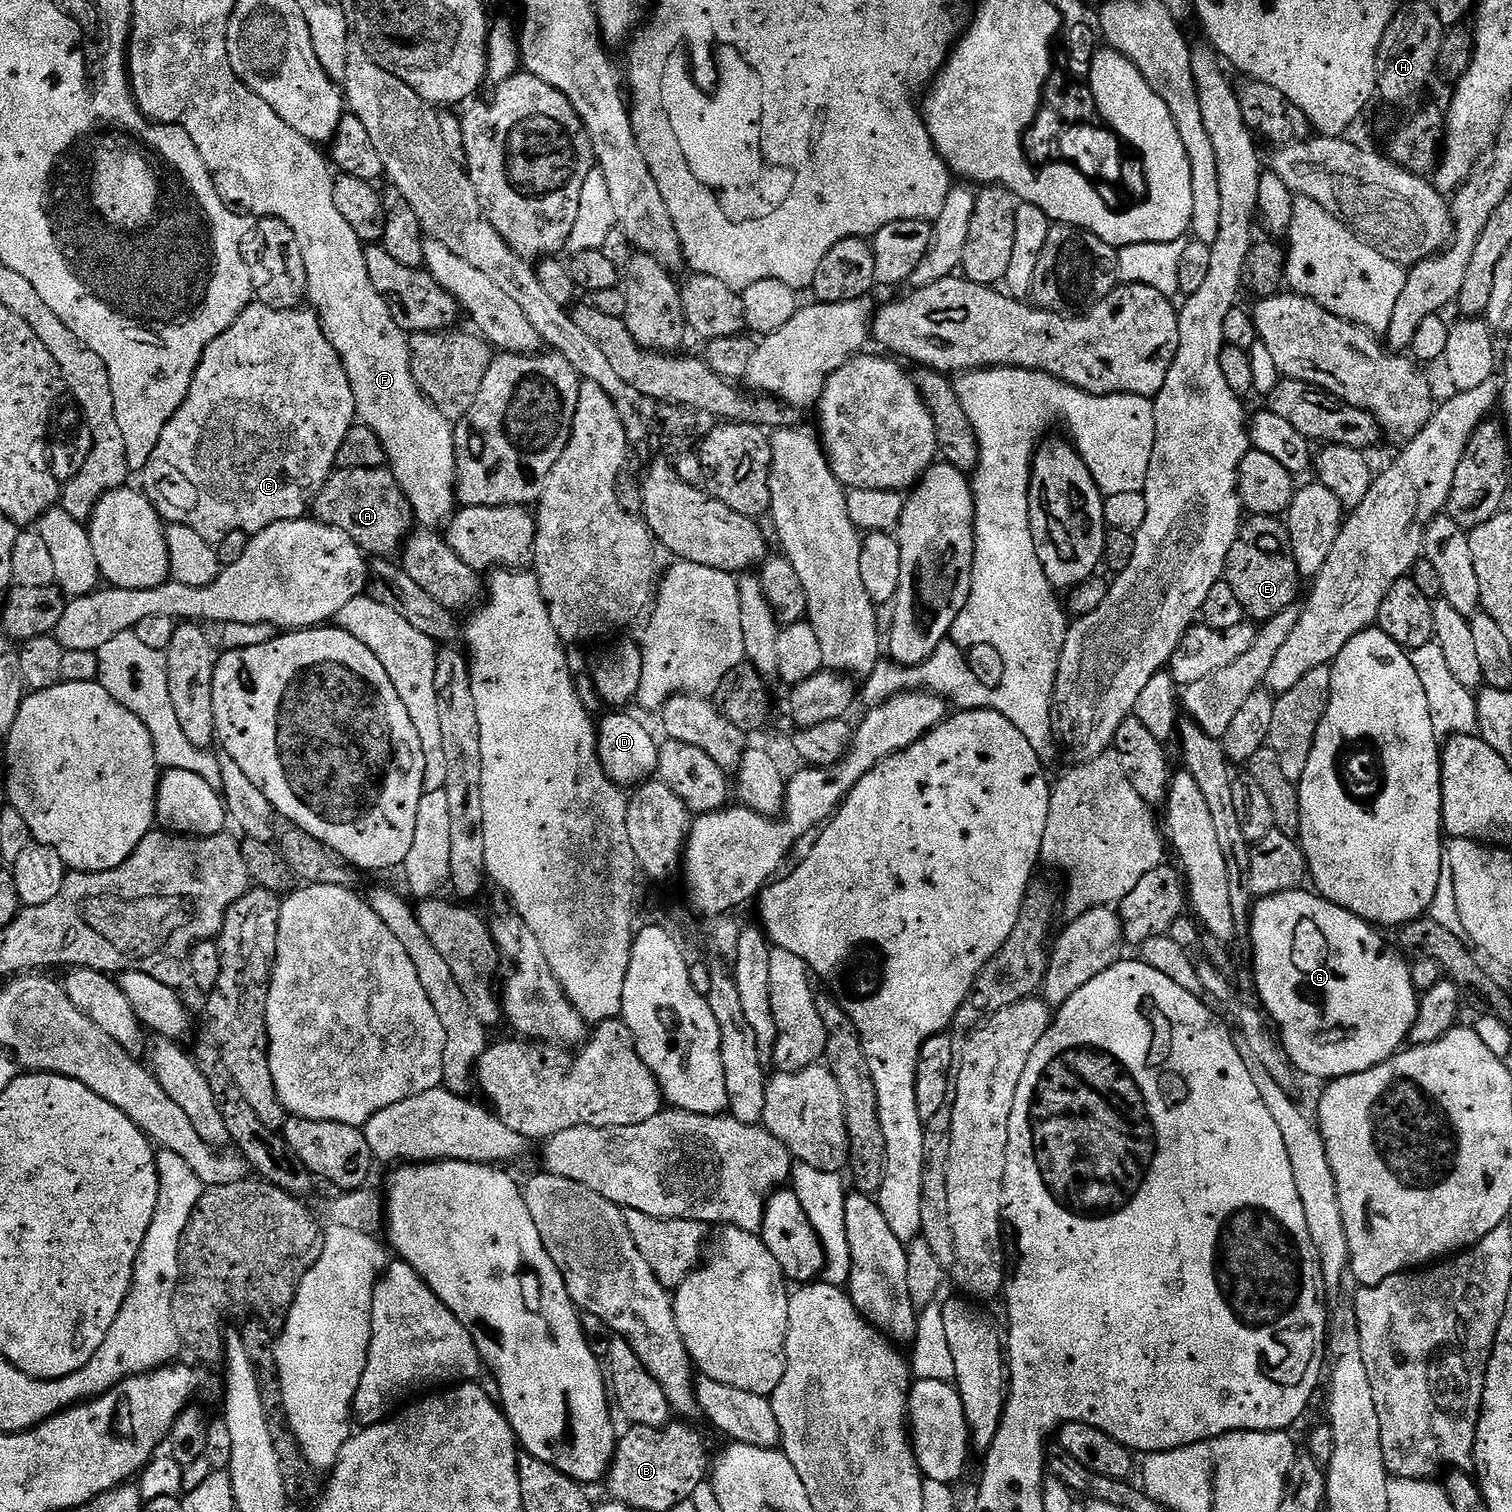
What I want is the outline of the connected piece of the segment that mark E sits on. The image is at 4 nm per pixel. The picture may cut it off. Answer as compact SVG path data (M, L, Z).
M1249 515L1240 525L1240 532L1236 535L1234 546L1230 546L1224 567L1223 579L1234 589L1234 594L1238 594L1245 617L1256 622L1282 614L1282 610L1293 607L1301 599L1302 577L1298 562L1294 562L1288 525L1283 519L1276 519L1275 515Z

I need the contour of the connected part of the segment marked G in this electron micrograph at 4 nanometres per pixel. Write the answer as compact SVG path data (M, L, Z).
M1298 888L1289 892L1279 892L1273 896L1259 897L1251 911L1251 920L1252 950L1256 954L1256 992L1260 995L1261 1000L1259 1003L1262 1005L1263 1011L1270 1017L1271 1023L1273 1025L1276 1023L1280 1027L1279 1039L1282 1041L1283 1048L1297 1073L1303 1074L1305 1072L1308 1076L1317 1076L1318 1079L1324 1080L1323 1082L1331 1082L1338 1079L1339 1076L1349 1076L1370 1070L1374 1066L1386 1062L1405 1047L1411 1034L1411 1028L1415 1024L1420 1004L1416 986L1412 981L1412 969L1409 961L1395 947L1392 949L1376 933L1379 931L1373 925L1342 906L1331 904L1315 891Z

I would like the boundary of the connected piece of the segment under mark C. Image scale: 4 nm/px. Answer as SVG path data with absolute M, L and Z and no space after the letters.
M253 302L221 336L214 338L214 342L206 346L182 406L174 414L174 418L166 422L166 430L162 430L162 438L158 438L158 446L150 462L144 467L142 491L168 524L186 526L194 530L194 534L202 534L202 538L210 542L222 541L232 531L255 534L266 530L274 522L302 520L309 515L313 500L325 482L331 478L336 468L338 450L342 450L342 442L346 442L346 434L357 420L350 378L346 374L340 355L334 350L334 346L330 346L315 312L303 307L274 310L265 304Z

